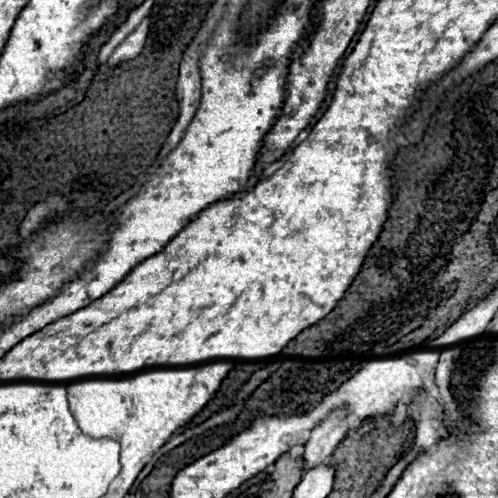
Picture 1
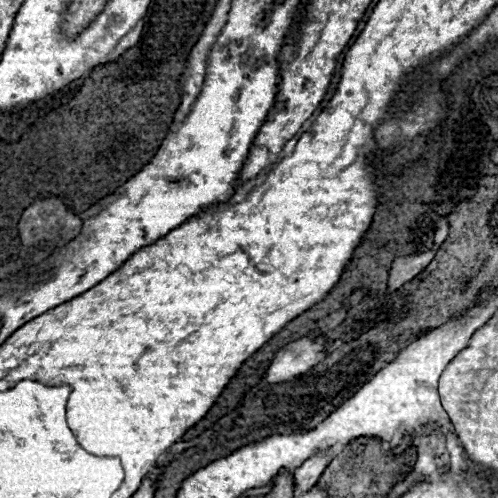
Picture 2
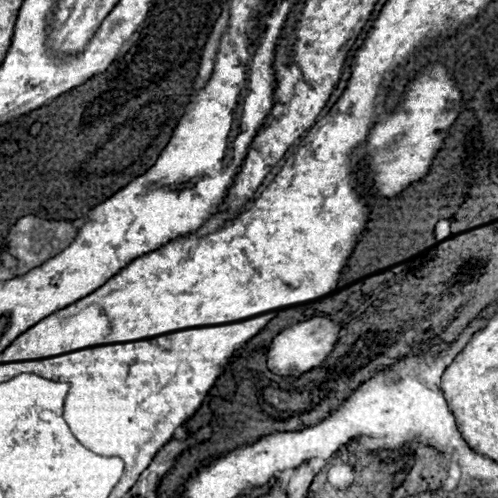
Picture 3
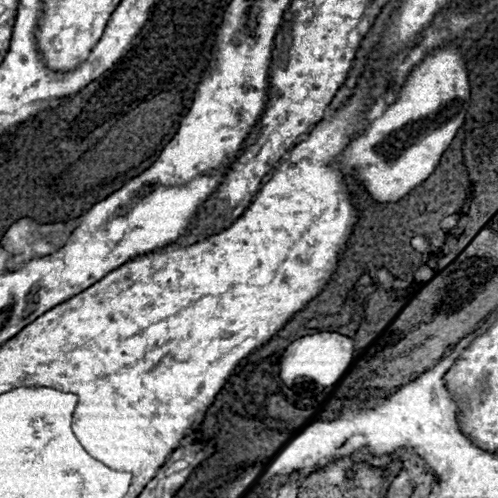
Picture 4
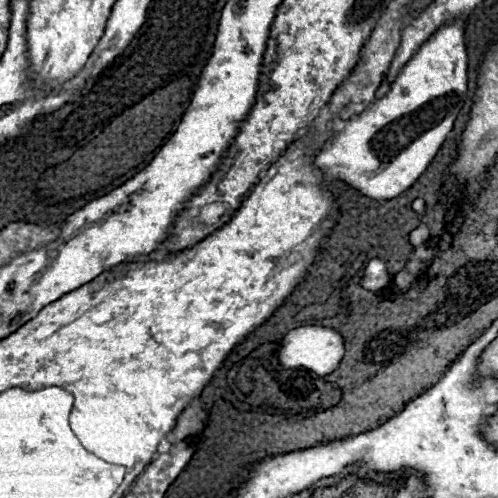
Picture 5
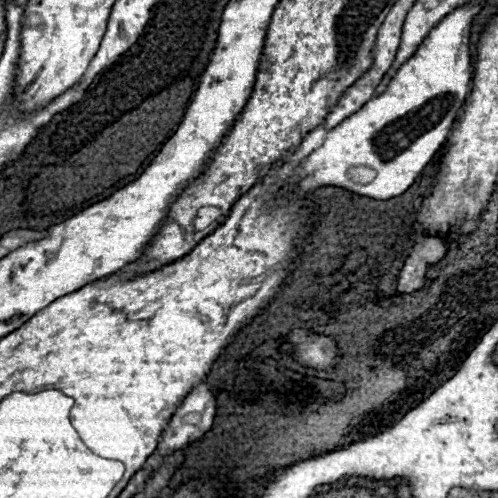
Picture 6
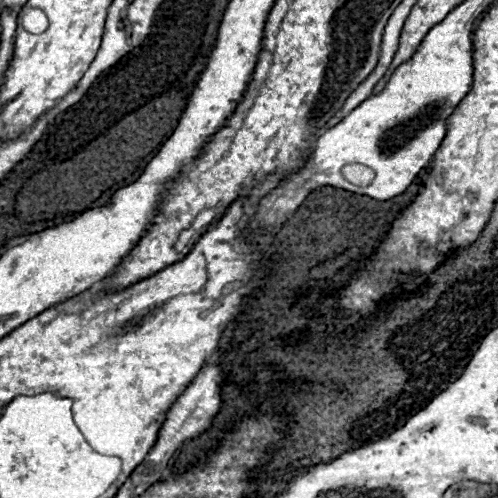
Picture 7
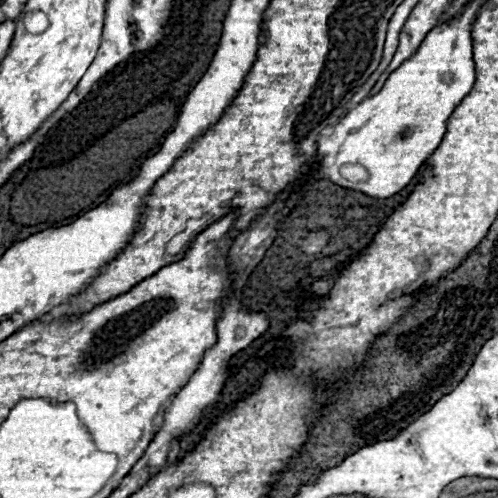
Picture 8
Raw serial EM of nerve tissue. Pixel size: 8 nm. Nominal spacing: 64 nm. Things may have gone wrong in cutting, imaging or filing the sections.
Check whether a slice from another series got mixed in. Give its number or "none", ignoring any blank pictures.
none

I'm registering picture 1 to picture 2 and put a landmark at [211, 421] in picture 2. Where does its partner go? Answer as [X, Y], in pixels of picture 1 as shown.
[210, 409]

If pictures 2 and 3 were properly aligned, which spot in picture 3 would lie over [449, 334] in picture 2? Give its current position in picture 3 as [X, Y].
[447, 328]

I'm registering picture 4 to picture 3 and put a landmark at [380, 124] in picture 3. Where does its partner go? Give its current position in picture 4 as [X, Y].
[383, 123]

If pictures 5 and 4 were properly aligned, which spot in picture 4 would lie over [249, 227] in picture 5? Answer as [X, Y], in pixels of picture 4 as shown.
[253, 231]

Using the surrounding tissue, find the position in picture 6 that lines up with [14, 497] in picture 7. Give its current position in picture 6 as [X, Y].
[14, 497]

